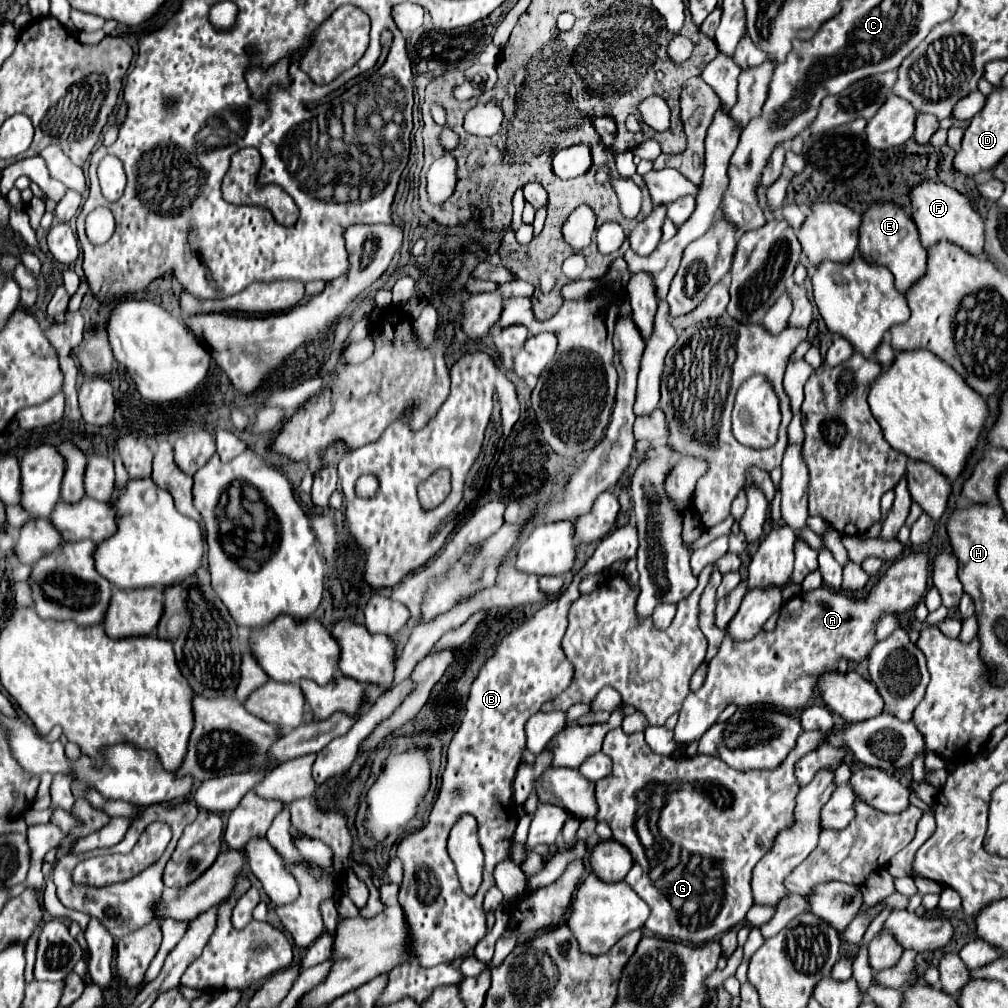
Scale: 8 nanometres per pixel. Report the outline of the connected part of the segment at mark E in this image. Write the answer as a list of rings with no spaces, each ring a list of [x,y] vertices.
[[[874,203],[866,209],[862,215],[860,223],[860,243],[858,243],[858,253],[862,255],[864,249],[864,259],[870,263],[880,263],[890,269],[894,275],[894,285],[900,293],[904,293],[912,283],[918,281],[920,275],[924,275],[926,269],[926,249],[920,245],[918,231],[910,215],[896,203]]]

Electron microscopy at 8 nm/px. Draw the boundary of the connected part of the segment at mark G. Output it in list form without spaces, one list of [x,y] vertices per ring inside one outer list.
[[[620,727],[612,729],[606,735],[606,755],[614,761],[614,769],[606,779],[600,779],[596,783],[596,803],[598,803],[598,821],[606,821],[612,829],[612,837],[620,843],[624,843],[628,847],[628,851],[634,857],[634,865],[626,875],[626,883],[648,903],[650,907],[650,917],[646,921],[646,929],[650,935],[658,937],[658,939],[666,939],[666,941],[680,941],[680,943],[690,943],[690,945],[704,945],[708,941],[714,941],[718,937],[722,937],[726,931],[730,931],[734,925],[744,921],[744,911],[750,909],[752,905],[752,893],[750,893],[750,877],[752,877],[752,869],[754,865],[772,849],[772,843],[776,839],[776,835],[780,831],[784,831],[786,827],[794,825],[794,807],[796,807],[796,795],[800,791],[800,783],[794,777],[796,771],[796,761],[800,761],[800,757],[804,757],[806,753],[810,753],[812,749],[820,747],[826,743],[826,737],[830,733],[826,731],[802,731],[796,743],[796,749],[792,749],[792,753],[784,759],[784,765],[780,765],[780,769],[774,771],[748,771],[748,773],[740,773],[736,769],[728,769],[728,765],[724,765],[718,757],[712,755],[692,755],[688,759],[688,755],[682,755],[680,759],[672,757],[672,755],[656,755],[652,753],[652,749],[648,747],[648,743],[644,741],[644,733],[634,733],[634,735],[626,735]]]

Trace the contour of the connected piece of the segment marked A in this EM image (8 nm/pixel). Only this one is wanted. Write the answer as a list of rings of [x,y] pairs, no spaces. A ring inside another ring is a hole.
[[[910,553],[910,555],[904,555],[902,559],[898,559],[896,563],[892,563],[892,565],[886,569],[886,573],[880,577],[880,581],[876,583],[876,587],[874,587],[872,593],[868,595],[868,599],[852,599],[852,597],[848,597],[848,595],[838,595],[836,591],[832,591],[832,589],[828,589],[828,587],[820,587],[820,589],[816,589],[816,591],[800,593],[800,595],[796,595],[794,599],[790,599],[790,601],[782,607],[782,615],[780,615],[778,625],[776,625],[776,629],[774,629],[772,633],[760,631],[760,633],[758,633],[750,643],[746,643],[746,641],[732,641],[732,637],[726,635],[724,641],[722,641],[722,645],[720,645],[720,649],[718,649],[718,653],[716,653],[716,657],[708,663],[708,677],[706,677],[704,685],[702,685],[696,693],[690,693],[690,695],[686,697],[684,707],[682,707],[682,711],[680,711],[680,719],[678,719],[676,727],[674,727],[674,739],[676,739],[680,745],[688,745],[690,741],[698,739],[702,733],[706,733],[706,731],[716,723],[716,717],[718,717],[718,715],[720,715],[720,713],[722,713],[730,703],[734,703],[734,705],[738,705],[738,707],[750,707],[750,705],[774,705],[776,709],[784,709],[784,711],[794,711],[794,709],[798,709],[798,707],[804,707],[804,705],[810,701],[812,693],[814,693],[814,687],[816,687],[816,679],[818,679],[818,675],[820,675],[822,671],[836,669],[840,657],[846,657],[846,659],[852,659],[852,661],[862,661],[862,659],[866,659],[868,653],[870,653],[870,649],[874,647],[874,641],[872,641],[872,623],[874,623],[874,619],[880,617],[880,615],[886,615],[886,613],[902,613],[902,611],[914,607],[914,605],[922,599],[922,595],[924,595],[924,591],[926,591],[926,579],[928,579],[928,559],[926,559],[926,555],[924,555],[924,553]],[[756,649],[762,649],[762,651],[760,651],[760,657],[752,657],[752,651],[756,651]]]

